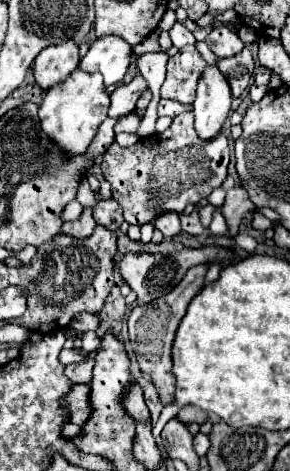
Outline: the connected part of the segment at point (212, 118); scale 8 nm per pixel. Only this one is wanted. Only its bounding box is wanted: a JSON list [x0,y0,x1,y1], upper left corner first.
[193,67,231,141]

